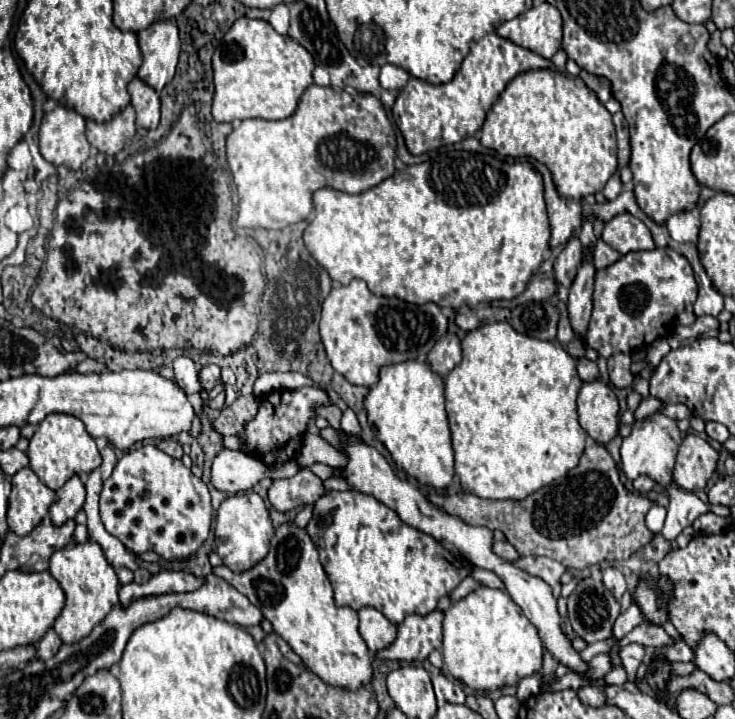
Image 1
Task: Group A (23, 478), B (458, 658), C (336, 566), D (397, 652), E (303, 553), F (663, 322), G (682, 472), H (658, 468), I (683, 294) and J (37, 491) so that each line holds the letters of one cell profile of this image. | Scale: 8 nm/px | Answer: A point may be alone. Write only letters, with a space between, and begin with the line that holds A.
A J
B
C
D
E
F I
G
H

